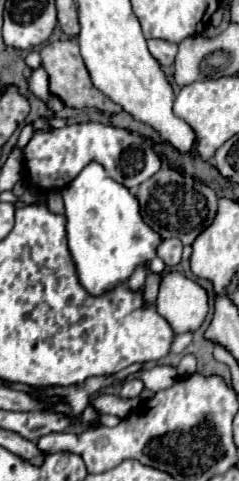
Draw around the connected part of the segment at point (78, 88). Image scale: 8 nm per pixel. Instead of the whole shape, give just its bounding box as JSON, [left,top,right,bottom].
[41,40,121,112]

